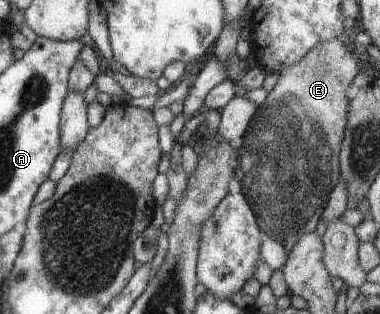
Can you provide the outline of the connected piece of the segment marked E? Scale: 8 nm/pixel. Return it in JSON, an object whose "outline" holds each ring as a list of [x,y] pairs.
{"outline":[[[339,39],[320,42],[301,62],[279,75],[276,86],[268,92],[266,99],[250,118],[245,134],[227,143],[232,151],[236,151],[237,179],[263,236],[279,242],[288,254],[301,238],[315,232],[328,194],[340,181],[339,155],[350,110],[350,99],[345,92],[360,72],[358,58],[359,55],[349,51]]]}

